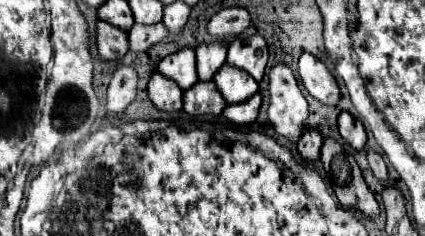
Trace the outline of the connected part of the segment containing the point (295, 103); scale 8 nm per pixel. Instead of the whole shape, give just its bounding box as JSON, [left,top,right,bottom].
[269,63,307,141]

